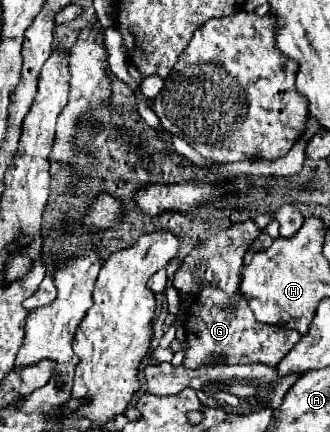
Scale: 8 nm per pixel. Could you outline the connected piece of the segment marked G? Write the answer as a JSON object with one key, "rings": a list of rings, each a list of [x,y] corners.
{"rings":[[[205,287],[205,291],[201,291],[201,295],[197,297],[197,303],[189,307],[189,319],[185,319],[183,323],[189,345],[185,349],[185,367],[197,369],[215,365],[217,359],[225,359],[225,363],[263,363],[275,367],[301,339],[297,331],[257,323],[249,309],[249,303],[239,303],[235,311],[229,311],[225,303],[227,299],[225,295],[221,295],[221,291],[217,291],[217,287]]]}

